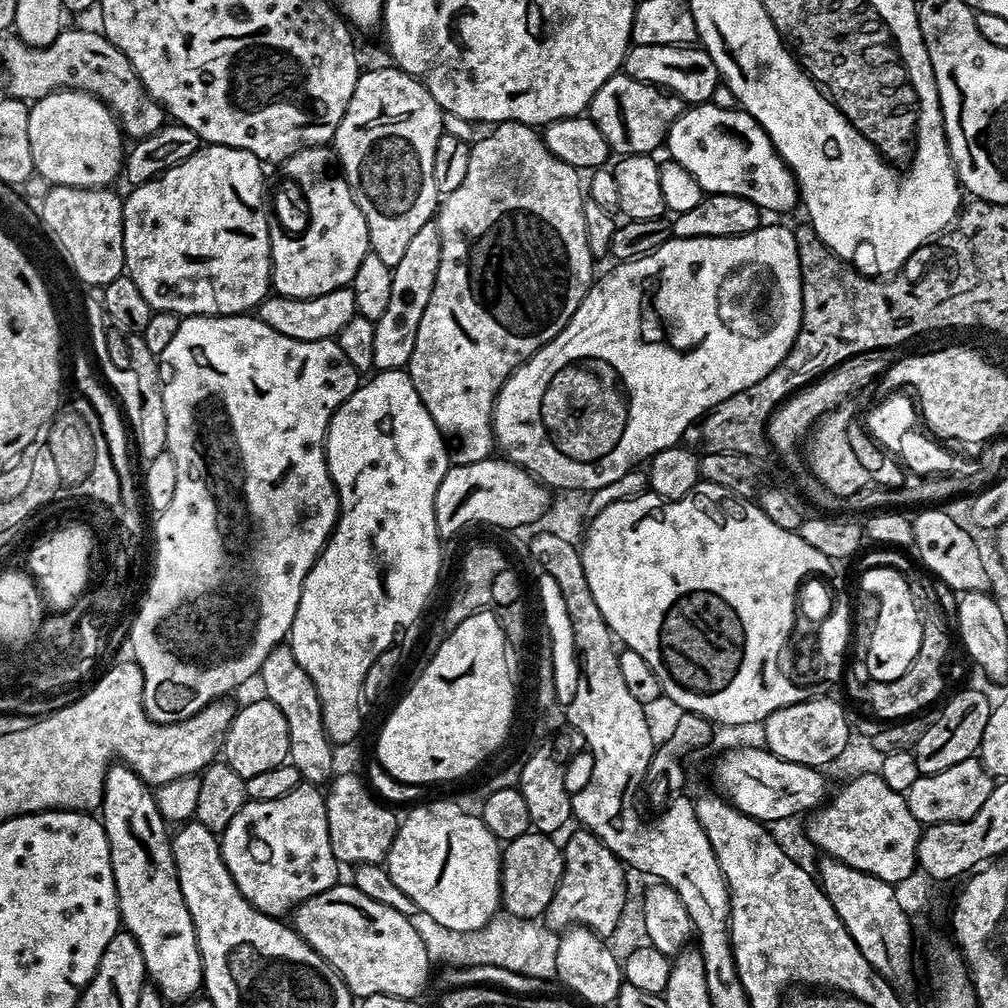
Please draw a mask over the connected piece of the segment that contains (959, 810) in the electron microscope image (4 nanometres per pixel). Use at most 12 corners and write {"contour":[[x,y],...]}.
{"contour":[[976,756],[919,776],[906,794],[924,826],[969,820],[994,778]]}

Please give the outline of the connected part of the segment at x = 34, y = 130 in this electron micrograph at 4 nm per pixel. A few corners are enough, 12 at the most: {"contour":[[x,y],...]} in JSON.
{"contour":[[89,92],[29,107],[30,154],[49,185],[102,188],[126,137]]}

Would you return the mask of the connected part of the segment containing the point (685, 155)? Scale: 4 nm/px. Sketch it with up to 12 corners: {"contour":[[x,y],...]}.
{"contour":[[693,104],[666,149],[706,194],[797,207],[792,169],[739,107]]}

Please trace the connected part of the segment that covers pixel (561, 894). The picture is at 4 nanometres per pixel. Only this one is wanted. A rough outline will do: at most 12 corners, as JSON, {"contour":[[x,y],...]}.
{"contour":[[579,830],[542,920],[553,930],[616,932],[626,865]]}

